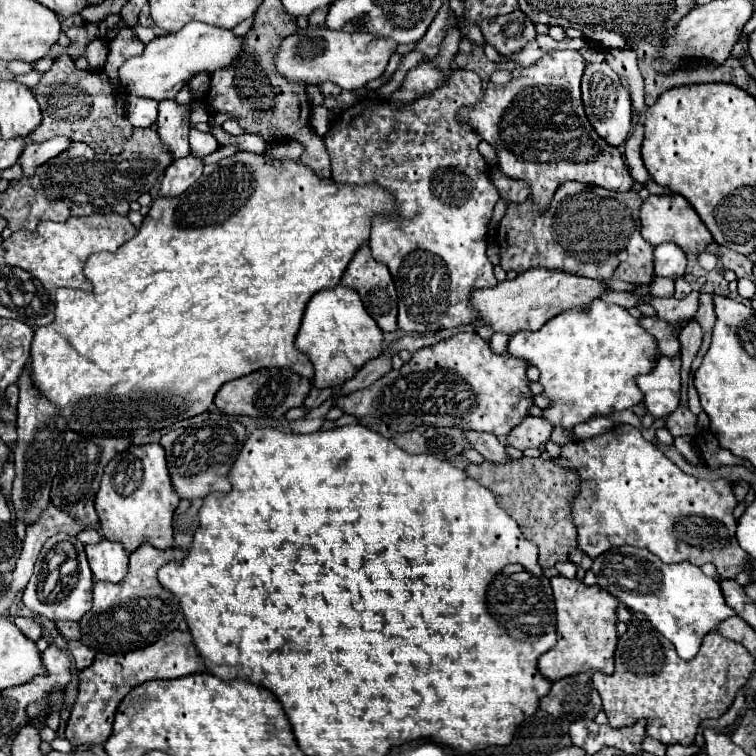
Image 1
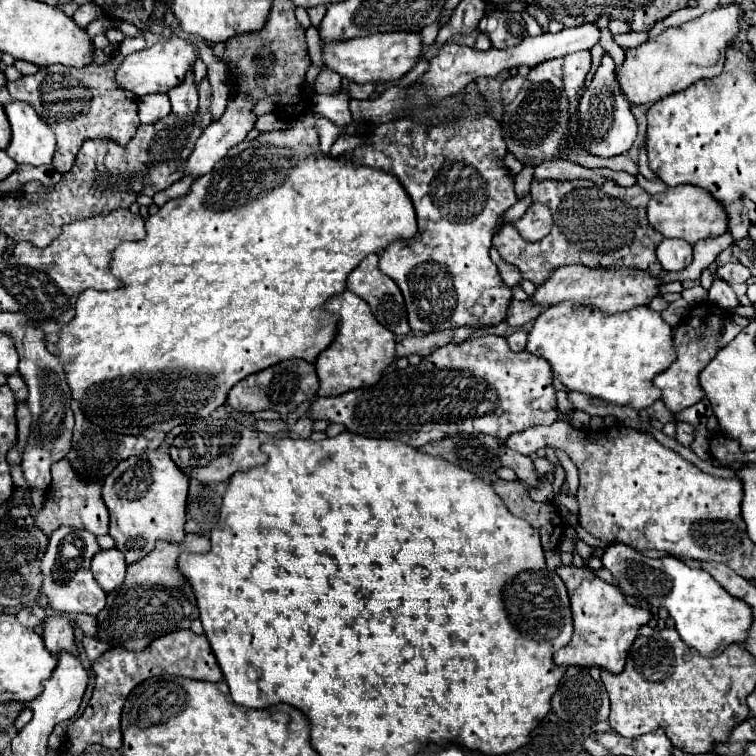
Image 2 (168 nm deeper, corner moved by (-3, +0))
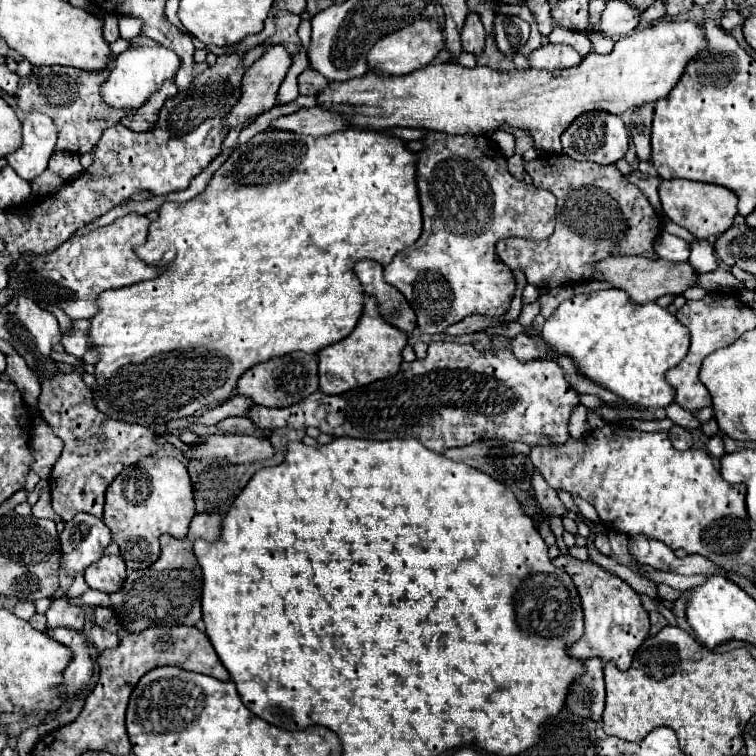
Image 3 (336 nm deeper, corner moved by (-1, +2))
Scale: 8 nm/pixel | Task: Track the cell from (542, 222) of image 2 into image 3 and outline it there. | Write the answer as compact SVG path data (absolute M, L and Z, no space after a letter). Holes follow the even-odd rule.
M429 131L429 135L423 139L425 141L425 149L417 153L417 185L419 185L419 199L421 199L421 207L423 207L423 235L417 239L417 243L413 243L411 247L407 247L405 251L397 253L393 257L393 261L385 267L385 281L391 283L395 289L399 289L409 305L415 309L415 315L417 315L417 327L423 331L423 333L445 333L445 329L453 323L459 323L461 319L473 315L473 313L483 313L487 317L501 317L507 313L509 305L511 305L511 299L513 299L513 293L515 293L515 279L513 279L513 271L505 265L505 263L497 263L497 255L495 255L495 243L501 241L501 239L507 239L507 237L525 237L525 239L547 239L551 233L553 233L553 227L555 227L555 197L549 193L549 191L541 191L541 189L535 189L533 185L527 185L523 181L517 181L509 171L507 171L507 159L501 157L501 149L489 139L489 137L483 137L483 135L447 135L447 133L435 133L435 131Z

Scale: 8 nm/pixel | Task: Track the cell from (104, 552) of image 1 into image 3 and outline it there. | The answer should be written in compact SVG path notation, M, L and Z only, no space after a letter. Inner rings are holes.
M105 555L99 561L91 563L85 571L85 581L91 589L103 593L115 593L123 587L125 581L125 563L119 555Z

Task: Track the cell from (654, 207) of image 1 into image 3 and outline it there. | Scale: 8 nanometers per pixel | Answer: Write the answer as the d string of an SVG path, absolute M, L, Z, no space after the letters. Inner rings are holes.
M669 179L659 187L659 197L663 203L663 213L677 225L683 225L697 239L717 237L725 233L737 215L737 195L721 185L697 183L687 179Z

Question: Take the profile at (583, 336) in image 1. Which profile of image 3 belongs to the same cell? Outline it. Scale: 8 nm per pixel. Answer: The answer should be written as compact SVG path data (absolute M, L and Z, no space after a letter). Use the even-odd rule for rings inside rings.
M619 289L593 291L563 301L545 321L541 335L567 353L591 381L649 409L673 403L675 389L665 381L665 373L689 351L689 329L675 315L655 301L637 305Z

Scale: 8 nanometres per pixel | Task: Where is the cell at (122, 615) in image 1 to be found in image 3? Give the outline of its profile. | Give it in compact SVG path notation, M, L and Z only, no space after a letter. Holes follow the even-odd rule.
M199 513L191 521L191 529L185 539L175 539L171 535L161 537L161 557L145 571L129 571L125 587L111 595L113 609L123 621L127 633L139 633L157 625L195 625L201 619L201 587L203 573L193 553L193 541L205 539L215 541L221 537L221 515Z

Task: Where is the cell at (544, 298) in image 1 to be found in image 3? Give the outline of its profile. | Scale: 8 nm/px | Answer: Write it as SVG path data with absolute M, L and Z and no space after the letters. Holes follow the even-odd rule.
M607 257L603 263L597 263L595 271L601 273L601 281L623 289L635 303L649 303L661 295L683 295L689 287L695 287L699 279L699 273L691 267L689 261L673 263L647 257Z

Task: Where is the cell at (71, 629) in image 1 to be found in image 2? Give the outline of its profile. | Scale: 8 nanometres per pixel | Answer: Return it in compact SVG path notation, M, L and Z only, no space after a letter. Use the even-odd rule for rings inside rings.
M77 615L75 617L75 625L85 633L85 635L95 635L97 631L97 621L95 621L95 617L91 617L91 615Z

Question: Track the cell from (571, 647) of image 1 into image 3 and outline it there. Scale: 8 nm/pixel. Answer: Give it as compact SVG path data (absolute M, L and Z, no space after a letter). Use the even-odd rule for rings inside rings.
M559 555L553 559L553 565L565 569L581 595L581 605L585 613L585 633L583 637L571 645L569 655L575 659L593 659L599 657L605 663L615 661L619 669L627 671L631 667L635 651L641 647L641 643L649 635L649 613L643 609L639 593L635 593L623 579L617 575L601 569L593 561L579 561L575 557Z

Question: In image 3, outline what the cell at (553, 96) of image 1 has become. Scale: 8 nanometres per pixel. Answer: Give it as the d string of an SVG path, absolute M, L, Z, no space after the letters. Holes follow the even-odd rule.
M541 45L531 53L531 67L535 69L565 69L575 67L581 57L569 45Z

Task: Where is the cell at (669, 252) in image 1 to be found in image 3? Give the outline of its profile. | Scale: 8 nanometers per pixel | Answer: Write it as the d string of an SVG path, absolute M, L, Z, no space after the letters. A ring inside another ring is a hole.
M661 233L659 235L659 239L655 241L655 251L661 259L675 261L675 263L681 263L681 261L689 259L689 243L683 241L681 237L671 235L671 233Z

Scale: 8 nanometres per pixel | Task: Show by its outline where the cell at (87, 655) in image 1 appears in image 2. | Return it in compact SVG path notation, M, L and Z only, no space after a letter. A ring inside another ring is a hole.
M83 637L83 647L85 647L85 653L89 657L89 661L93 663L101 653L105 653L109 649L107 643L101 643L99 639L95 637Z

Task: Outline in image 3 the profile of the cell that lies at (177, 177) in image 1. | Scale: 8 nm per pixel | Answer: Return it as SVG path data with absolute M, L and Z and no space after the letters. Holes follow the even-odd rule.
M283 45L269 47L267 53L255 61L243 77L243 93L231 115L225 119L225 127L233 129L247 119L267 111L275 105L277 89L283 83L291 67L291 55Z

